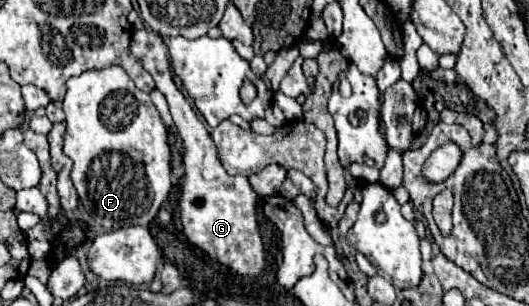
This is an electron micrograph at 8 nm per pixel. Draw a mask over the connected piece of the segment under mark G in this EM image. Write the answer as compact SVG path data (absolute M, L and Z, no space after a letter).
M149 28L135 30L131 36L131 52L141 62L141 66L153 76L155 88L165 94L171 116L185 144L185 162L183 162L185 178L183 178L183 188L181 188L179 206L177 206L183 234L187 236L191 244L207 252L217 262L229 266L233 272L241 276L259 276L265 270L265 246L263 246L261 232L257 226L255 190L251 188L245 176L241 174L231 176L221 166L213 138L209 136L199 116L193 112L183 92L173 82L173 74L169 66L169 52L167 52L163 38Z

